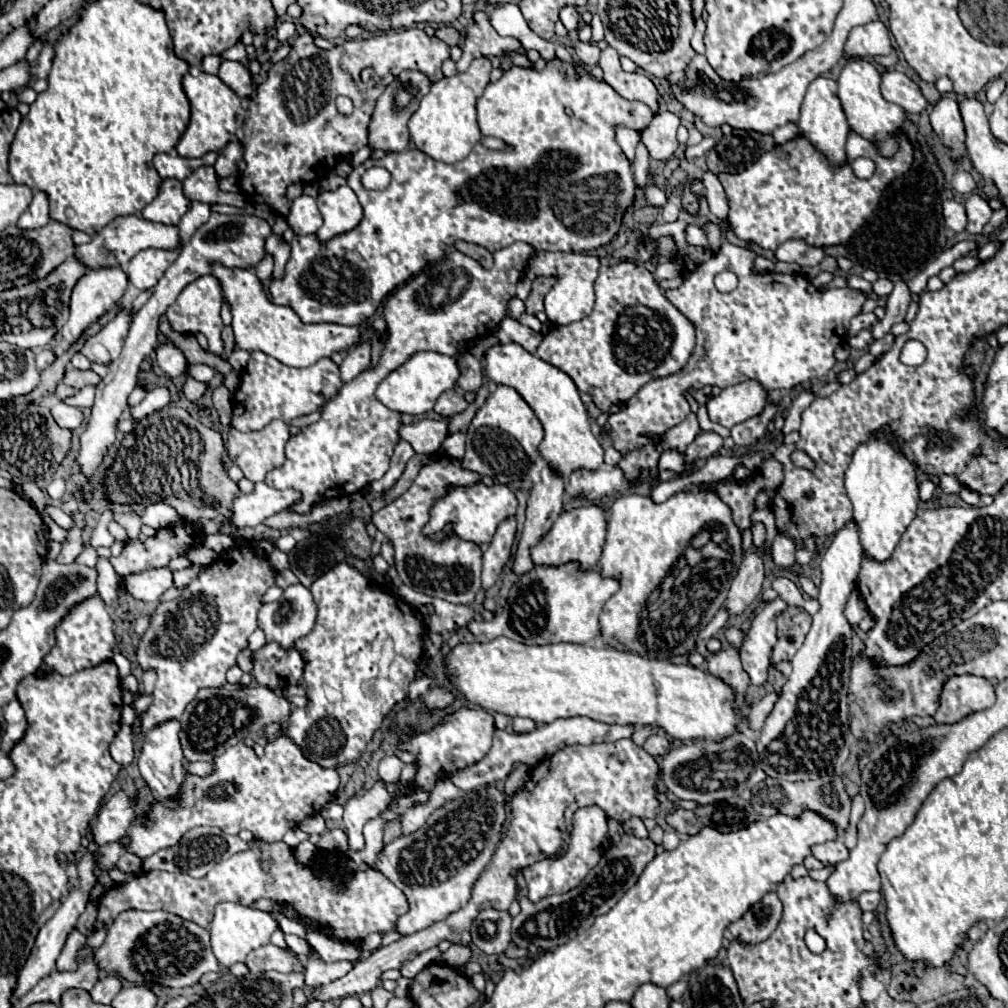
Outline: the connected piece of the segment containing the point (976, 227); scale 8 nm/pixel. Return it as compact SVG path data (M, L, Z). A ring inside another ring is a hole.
M971 194L971 196L965 198L963 204L965 204L965 210L967 210L967 218L969 218L967 230L971 234L981 234L983 226L989 222L989 218L993 214L987 198L983 198L979 194Z

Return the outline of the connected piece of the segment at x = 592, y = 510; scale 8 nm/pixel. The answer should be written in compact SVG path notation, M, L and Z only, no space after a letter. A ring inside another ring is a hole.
M591 504L567 510L555 520L551 530L541 538L541 542L529 550L531 560L537 564L561 564L577 560L581 562L581 566L585 566L585 570L595 568L599 564L601 550L605 544L605 530L607 530L607 512L601 506Z

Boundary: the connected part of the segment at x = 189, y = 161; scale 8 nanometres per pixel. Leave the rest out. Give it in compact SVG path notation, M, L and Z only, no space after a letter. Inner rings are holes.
M209 152L203 158L181 158L177 154L157 154L153 158L153 166L159 172L161 178L177 178L177 180L185 180L195 168L209 164L213 166L217 160L219 152Z

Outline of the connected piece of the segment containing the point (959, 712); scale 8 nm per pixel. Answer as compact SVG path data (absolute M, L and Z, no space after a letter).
M977 676L949 678L943 686L939 710L935 712L937 724L955 724L975 710L985 710L995 702L995 690L989 680Z

